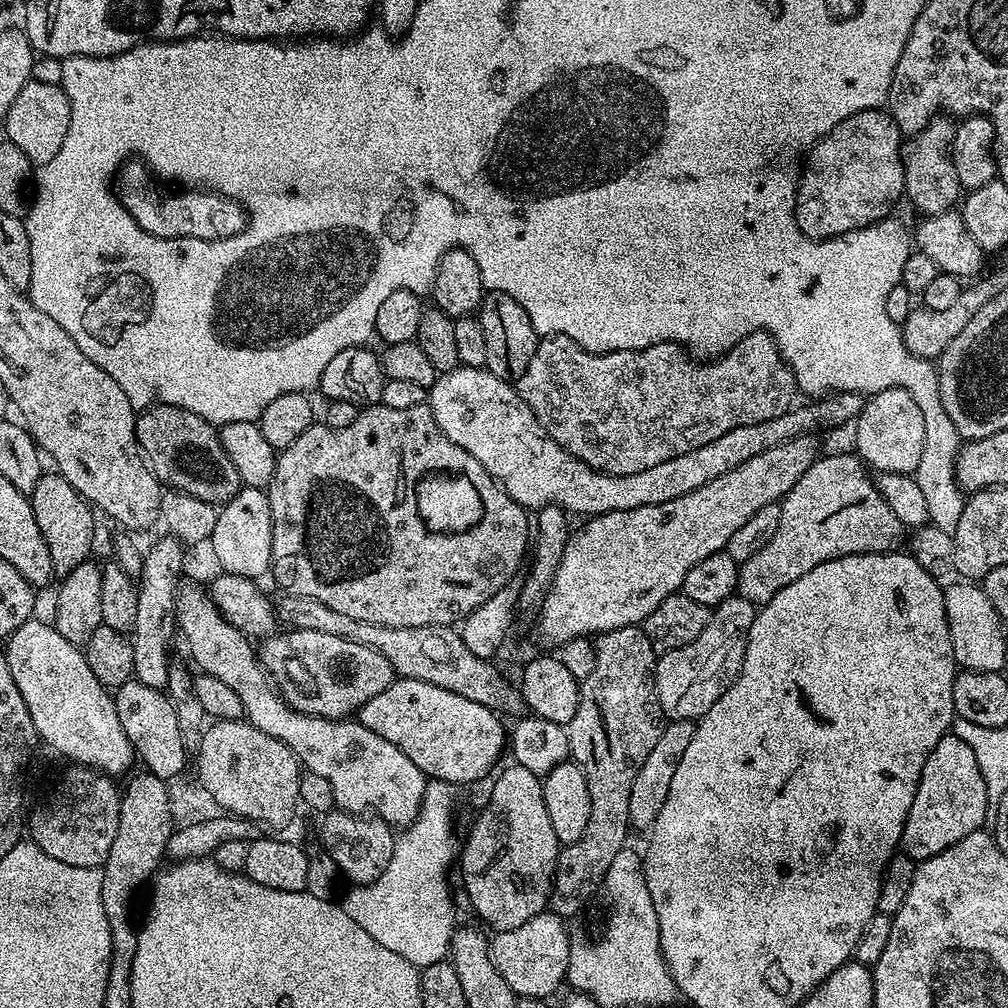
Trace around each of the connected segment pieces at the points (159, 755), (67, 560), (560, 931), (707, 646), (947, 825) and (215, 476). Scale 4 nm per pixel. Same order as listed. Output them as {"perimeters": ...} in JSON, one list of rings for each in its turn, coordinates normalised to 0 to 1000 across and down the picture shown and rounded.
{"perimeters":[[[[132,673],[114,684],[113,693],[117,716],[121,716],[125,732],[129,732],[134,753],[138,757],[140,754],[143,757],[140,759],[161,775],[168,776],[178,771],[186,758],[188,761],[188,743],[183,737],[181,724],[177,724],[177,708],[166,686],[145,681],[145,677],[137,677]]],[[[45,467],[41,471],[38,482],[30,489],[34,518],[38,518],[38,526],[42,526],[42,534],[46,534],[46,546],[50,546],[52,566],[63,573],[73,565],[73,562],[88,559],[91,548],[91,535],[95,532],[95,516],[93,505],[83,493],[69,482],[69,478],[59,467]]],[[[541,903],[535,905],[530,911],[518,915],[518,919],[514,919],[510,923],[493,925],[487,930],[486,939],[490,958],[494,962],[494,966],[498,966],[498,970],[502,970],[502,974],[512,983],[513,988],[539,988],[544,990],[547,989],[547,984],[555,976],[559,977],[561,975],[563,967],[565,925],[560,922],[560,917],[561,914],[551,905]]],[[[731,589],[720,593],[720,597],[705,604],[700,625],[696,625],[688,637],[681,637],[681,641],[654,648],[651,656],[651,688],[655,702],[664,715],[693,714],[729,677],[751,606],[751,600],[745,599],[738,591]]],[[[947,728],[936,730],[923,744],[919,752],[919,760],[915,760],[915,772],[911,776],[911,784],[907,788],[907,796],[903,796],[903,808],[899,812],[899,819],[895,823],[896,848],[905,854],[912,855],[946,839],[946,835],[954,835],[958,827],[966,827],[977,820],[976,813],[982,810],[982,799],[978,788],[978,776],[974,776],[974,764],[970,764],[970,752],[954,732]]],[[[154,400],[135,415],[135,439],[160,481],[220,502],[240,483],[236,466],[218,438],[215,422],[172,401]]]]}

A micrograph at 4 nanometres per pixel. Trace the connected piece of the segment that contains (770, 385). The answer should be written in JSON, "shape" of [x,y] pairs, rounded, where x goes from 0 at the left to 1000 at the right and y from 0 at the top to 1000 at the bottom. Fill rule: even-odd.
{"shape":[[[759,328],[746,329],[723,349],[701,359],[682,357],[679,352],[680,346],[673,341],[650,341],[637,347],[582,349],[573,339],[561,333],[541,333],[533,340],[526,363],[522,363],[510,384],[554,442],[581,458],[581,462],[607,472],[633,470],[633,466],[681,450],[681,446],[700,442],[700,438],[715,435],[729,424],[771,415],[787,404],[788,395],[792,393],[788,371]]]}

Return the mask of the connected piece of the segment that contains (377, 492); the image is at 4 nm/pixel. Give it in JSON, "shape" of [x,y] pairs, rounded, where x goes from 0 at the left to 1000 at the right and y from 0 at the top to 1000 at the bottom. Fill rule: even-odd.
{"shape":[[[376,400],[362,404],[347,419],[347,423],[328,425],[320,419],[311,419],[301,427],[288,442],[277,445],[272,474],[265,482],[266,497],[270,510],[270,563],[269,574],[274,574],[283,588],[291,591],[312,593],[312,597],[323,597],[327,605],[335,605],[355,617],[371,617],[375,621],[441,621],[459,617],[466,608],[474,605],[498,581],[513,574],[516,559],[521,559],[520,547],[526,544],[526,512],[522,505],[488,473],[458,442],[454,442],[438,429],[424,400],[407,403],[407,407],[387,407],[387,403]]]}

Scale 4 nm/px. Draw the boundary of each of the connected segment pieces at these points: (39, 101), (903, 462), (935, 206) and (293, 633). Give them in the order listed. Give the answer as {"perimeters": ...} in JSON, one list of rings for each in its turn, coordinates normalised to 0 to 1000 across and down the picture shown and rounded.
{"perimeters":[[[[33,77],[26,85],[22,85],[22,91],[18,93],[18,97],[14,97],[14,105],[10,105],[10,109],[2,117],[2,123],[4,123],[3,134],[7,139],[14,141],[14,145],[18,145],[18,149],[22,149],[26,157],[30,157],[33,165],[39,165],[50,161],[50,157],[58,153],[58,148],[65,137],[65,129],[69,129],[69,101],[59,82],[47,83],[44,79]]],[[[880,385],[860,394],[857,405],[847,417],[849,423],[849,444],[854,456],[862,465],[873,470],[887,468],[908,469],[914,457],[918,438],[918,420],[915,407],[907,399],[900,385]]],[[[934,113],[927,116],[914,131],[898,138],[893,148],[893,160],[897,162],[899,198],[917,214],[930,214],[933,210],[947,207],[953,201],[954,188],[944,160],[947,132],[948,123],[939,114]]],[[[290,623],[287,628],[284,634],[278,629],[271,629],[265,634],[278,641],[282,657],[292,657],[292,671],[304,667],[304,671],[308,669],[308,675],[312,677],[292,679],[292,683],[286,683],[286,688],[276,685],[282,695],[300,708],[340,714],[356,707],[359,699],[389,679],[391,668],[387,657],[383,657],[375,645],[367,645],[367,641],[343,637],[343,633],[334,633],[332,629],[319,629],[319,625]]]]}

